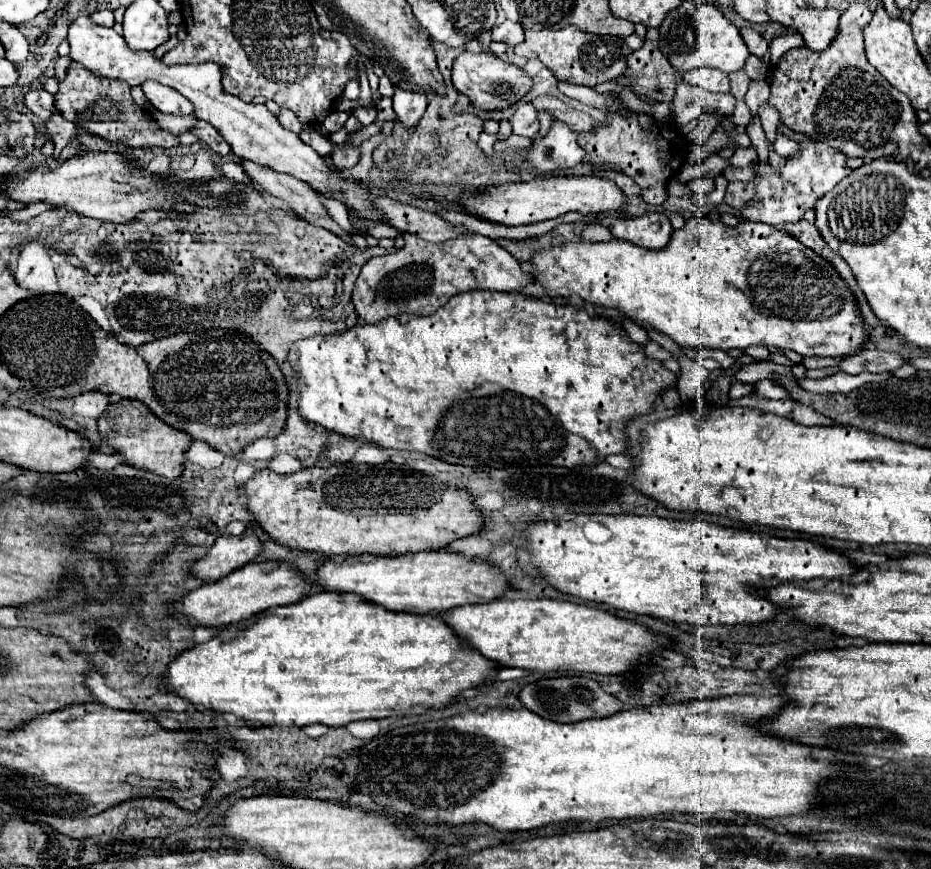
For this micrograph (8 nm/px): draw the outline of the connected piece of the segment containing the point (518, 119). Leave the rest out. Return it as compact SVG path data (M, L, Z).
M517 101L517 111L509 119L513 133L521 137L535 137L539 131L539 121L537 121L537 109L527 103L527 101Z

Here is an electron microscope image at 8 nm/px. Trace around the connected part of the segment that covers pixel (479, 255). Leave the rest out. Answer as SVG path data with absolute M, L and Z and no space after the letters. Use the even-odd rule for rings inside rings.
M463 233L443 243L429 243L415 235L403 235L405 245L385 257L373 257L361 269L355 281L353 305L363 323L379 323L391 315L433 315L447 299L465 291L519 291L529 283L517 259L511 257L493 239Z

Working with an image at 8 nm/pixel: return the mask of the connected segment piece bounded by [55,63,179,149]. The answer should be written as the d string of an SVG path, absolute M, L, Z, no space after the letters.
M79 63L67 69L63 81L59 81L59 91L55 95L55 109L75 125L87 129L89 133L103 137L107 141L123 143L127 147L175 147L177 139L163 131L139 105L133 103L129 95L129 83L121 79L107 79L85 71Z

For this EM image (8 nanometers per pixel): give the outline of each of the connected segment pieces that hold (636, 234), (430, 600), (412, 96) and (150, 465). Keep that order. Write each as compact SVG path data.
M649 213L643 217L617 217L607 215L597 219L597 224L607 227L615 239L625 239L633 245L645 249L663 249L667 247L673 227L665 213Z
M435 551L405 553L401 557L361 555L359 559L343 561L339 565L335 565L333 561L325 561L323 565L317 567L311 585L323 591L355 593L365 601L381 605L387 611L413 613L413 615L427 615L431 611L449 611L453 607L469 603L487 603L509 589L505 577L497 567L491 567L481 559L469 559L459 557L455 553L435 553Z
M395 89L393 109L397 113L397 119L405 127L415 127L427 109L427 93L411 89Z
M121 399L117 403L111 403L97 419L97 431L105 437L107 445L113 447L117 455L121 455L127 465L151 471L167 479L177 479L181 475L181 467L185 461L183 451L191 445L189 435L169 427L167 423L157 419L149 411L149 407L141 405L141 401L135 399Z

